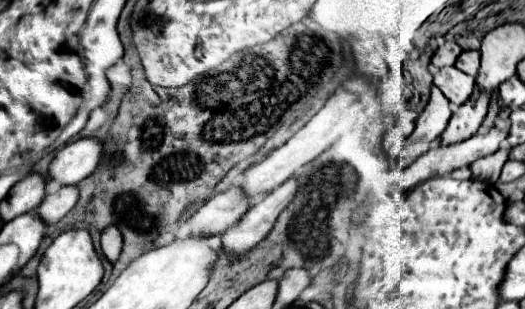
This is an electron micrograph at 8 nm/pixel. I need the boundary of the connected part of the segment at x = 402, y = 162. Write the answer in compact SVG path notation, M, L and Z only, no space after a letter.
M432 85L430 101L428 101L426 109L420 113L414 133L404 143L402 155L398 159L398 167L400 169L408 167L418 155L428 151L428 143L432 139L436 139L438 135L442 135L450 115L452 115L450 101L444 97L444 93L436 85Z

